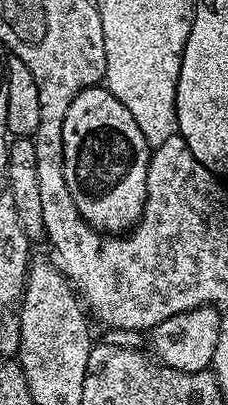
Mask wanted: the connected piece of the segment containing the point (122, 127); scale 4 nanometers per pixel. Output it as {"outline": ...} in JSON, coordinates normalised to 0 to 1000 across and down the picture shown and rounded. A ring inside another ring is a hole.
{"outline":[[[461,215],[355,220],[294,257],[289,281],[281,284],[281,314],[263,323],[272,430],[298,452],[298,472],[316,481],[316,501],[333,501],[333,521],[351,521],[360,538],[368,538],[408,565],[430,568],[434,575],[535,580],[601,556],[605,543],[623,536],[632,511],[640,509],[640,464],[649,462],[649,412],[658,410],[662,375],[667,360],[632,343],[614,314],[596,314],[596,294],[579,294],[579,274],[561,274],[561,264],[544,264],[544,254],[526,254],[526,244],[509,244],[487,235],[478,220]]]}

